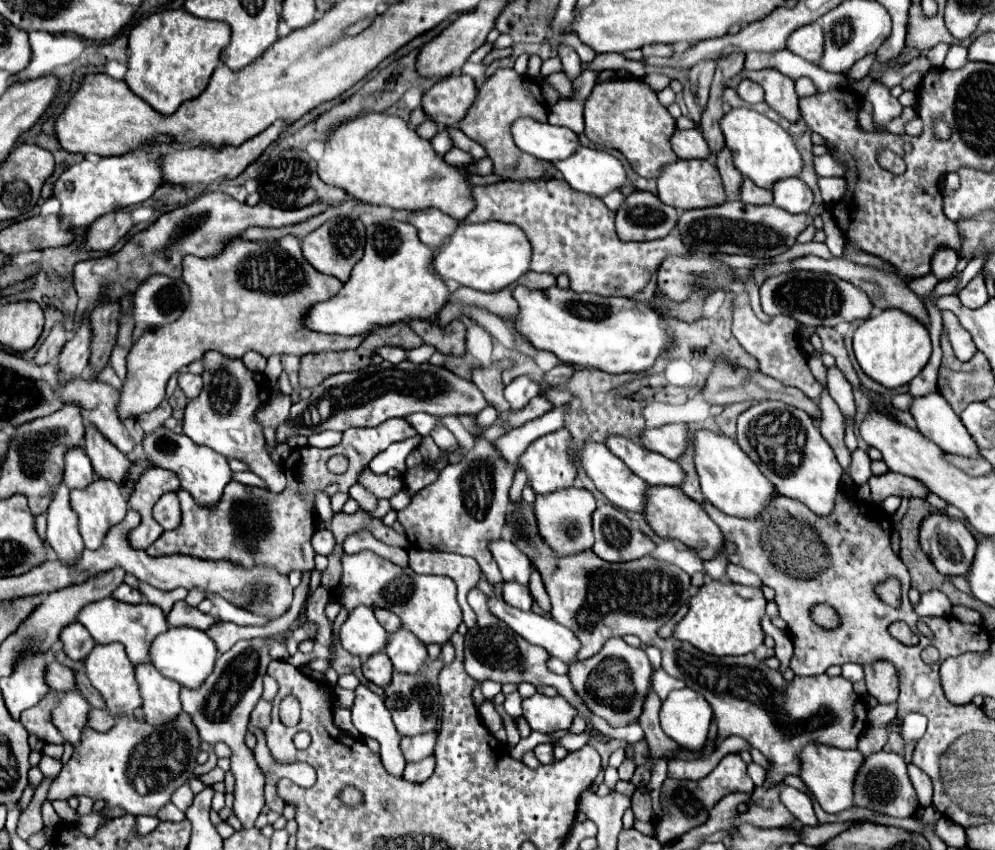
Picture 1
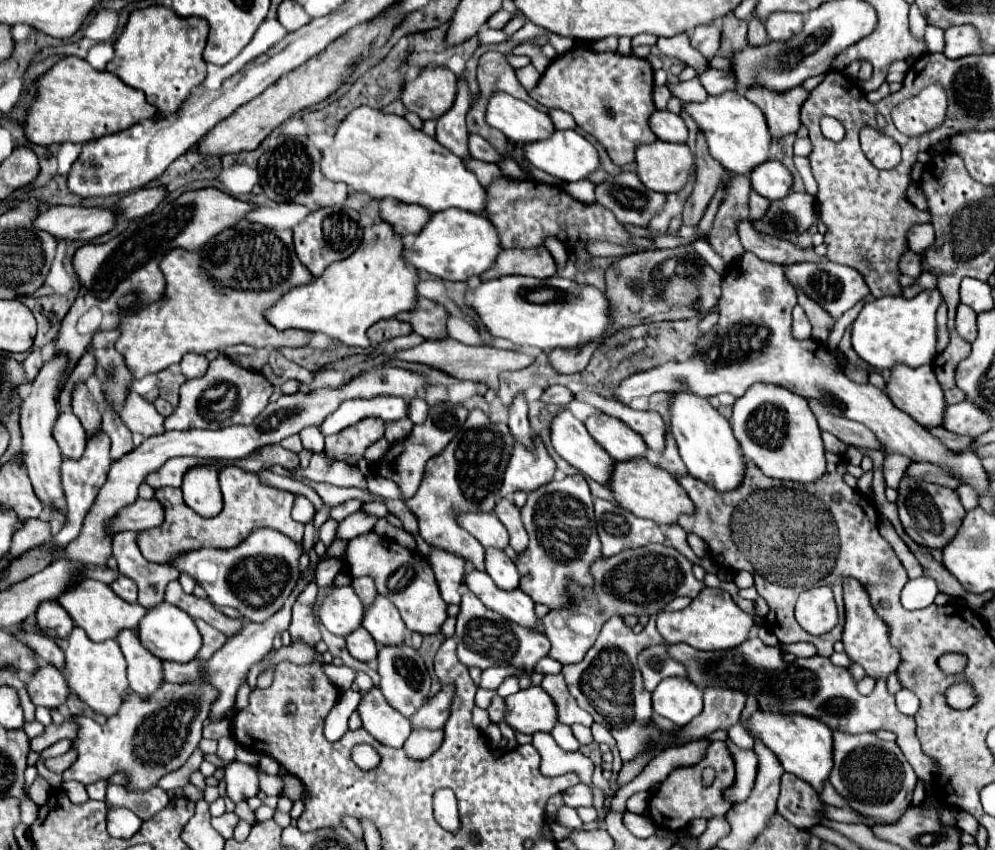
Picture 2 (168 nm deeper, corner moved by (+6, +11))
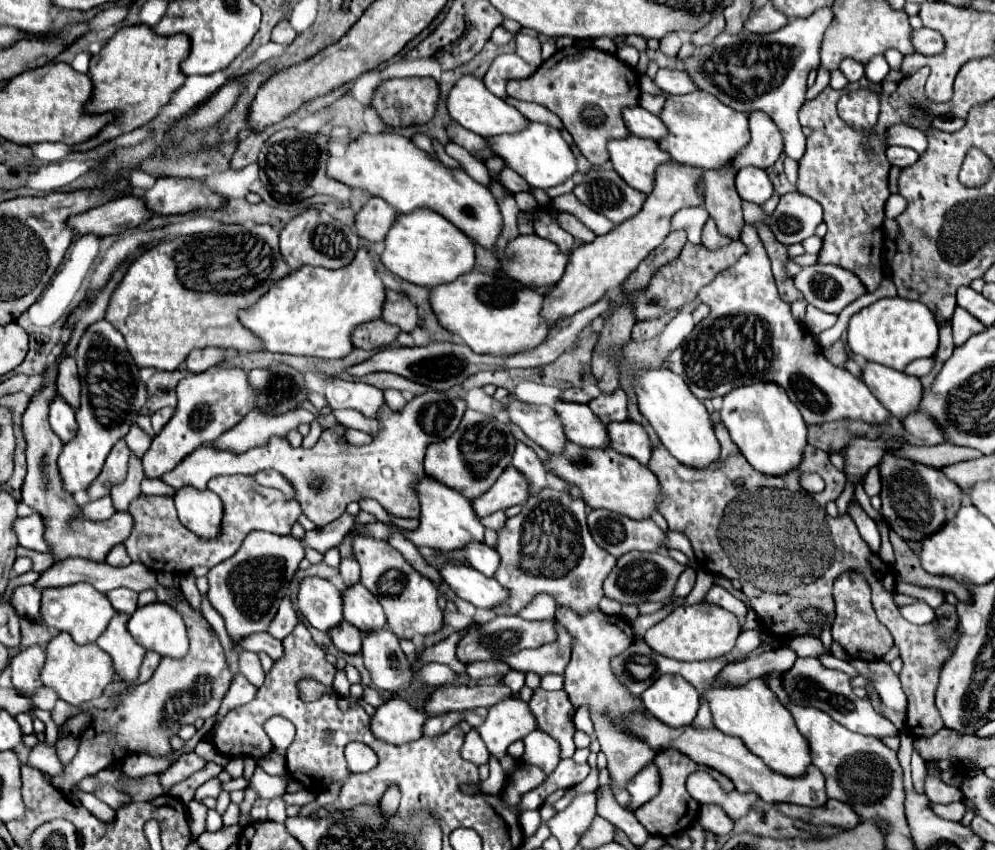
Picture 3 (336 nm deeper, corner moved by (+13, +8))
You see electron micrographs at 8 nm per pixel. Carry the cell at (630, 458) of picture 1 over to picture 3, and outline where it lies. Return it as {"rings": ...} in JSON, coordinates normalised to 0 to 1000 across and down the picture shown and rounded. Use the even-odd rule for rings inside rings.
{"rings":[[[560,471],[558,485],[566,494],[568,513],[586,527],[612,527],[610,501],[596,489],[590,475],[576,475]]]}

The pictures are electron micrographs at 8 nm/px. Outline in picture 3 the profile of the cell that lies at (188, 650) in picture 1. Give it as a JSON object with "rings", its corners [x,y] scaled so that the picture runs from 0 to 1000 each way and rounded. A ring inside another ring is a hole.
{"rings":[[[154,708],[138,715],[128,732],[128,741],[146,765],[172,774],[184,774],[188,769],[184,727],[170,711]]]}

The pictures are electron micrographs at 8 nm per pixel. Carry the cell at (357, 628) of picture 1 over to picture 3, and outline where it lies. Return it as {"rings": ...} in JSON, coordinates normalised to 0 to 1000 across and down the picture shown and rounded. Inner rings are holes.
{"rings":[[[307,680],[301,692],[298,713],[307,729],[323,744],[331,744],[337,734],[345,732],[345,699],[331,682]]]}

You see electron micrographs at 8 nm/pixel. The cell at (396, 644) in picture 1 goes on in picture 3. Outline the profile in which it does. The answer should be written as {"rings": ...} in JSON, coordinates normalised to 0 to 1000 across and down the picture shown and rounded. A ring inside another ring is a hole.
{"rings":[[[357,687],[345,696],[345,725],[351,734],[361,739],[365,746],[377,744],[389,736],[389,727],[381,706],[365,692],[365,687]]]}

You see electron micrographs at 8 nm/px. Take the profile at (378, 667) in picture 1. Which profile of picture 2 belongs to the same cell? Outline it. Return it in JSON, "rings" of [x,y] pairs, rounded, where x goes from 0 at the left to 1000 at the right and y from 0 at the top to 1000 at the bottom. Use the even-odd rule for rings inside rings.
{"rings":[[[360,738],[356,740],[350,749],[348,749],[348,759],[350,766],[356,775],[366,778],[366,780],[376,780],[378,771],[380,771],[380,759],[378,754],[372,749],[372,745],[368,745],[368,740]]]}

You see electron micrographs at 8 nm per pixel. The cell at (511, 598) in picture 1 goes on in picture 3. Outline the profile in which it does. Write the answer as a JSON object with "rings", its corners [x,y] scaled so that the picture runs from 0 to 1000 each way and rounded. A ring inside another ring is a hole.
{"rings":[[[473,638],[467,642],[467,656],[471,666],[481,671],[487,678],[495,678],[502,668],[502,652],[497,645],[483,640],[483,638]]]}

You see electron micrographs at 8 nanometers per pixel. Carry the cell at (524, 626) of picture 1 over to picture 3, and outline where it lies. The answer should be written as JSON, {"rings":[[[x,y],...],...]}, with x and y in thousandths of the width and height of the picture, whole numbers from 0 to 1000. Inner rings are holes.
{"rings":[[[447,664],[443,668],[443,680],[461,704],[473,708],[479,715],[493,718],[512,704],[510,692],[506,692],[497,680],[489,680],[469,664]]]}

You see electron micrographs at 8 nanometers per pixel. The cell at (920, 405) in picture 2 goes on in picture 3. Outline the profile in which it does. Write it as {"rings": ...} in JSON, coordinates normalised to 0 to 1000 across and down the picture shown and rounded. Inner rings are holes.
{"rings":[[[871,426],[867,431],[867,449],[873,454],[873,459],[877,461],[877,466],[904,494],[908,494],[908,489],[922,485],[924,482],[924,471],[928,468],[928,454],[924,452],[922,442],[914,442],[910,438],[904,438],[899,433],[887,433],[887,428],[879,428],[879,426]]]}

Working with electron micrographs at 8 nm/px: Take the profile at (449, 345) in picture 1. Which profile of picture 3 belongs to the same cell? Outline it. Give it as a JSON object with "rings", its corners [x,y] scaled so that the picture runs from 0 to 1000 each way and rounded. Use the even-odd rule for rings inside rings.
{"rings":[[[389,341],[389,353],[385,360],[385,372],[387,379],[401,384],[405,391],[415,391],[417,386],[421,386],[421,369],[419,369],[419,360],[405,346]]]}

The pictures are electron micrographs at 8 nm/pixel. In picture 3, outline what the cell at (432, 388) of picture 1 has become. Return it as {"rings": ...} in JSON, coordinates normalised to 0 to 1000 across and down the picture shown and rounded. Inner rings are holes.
{"rings":[[[260,480],[252,482],[232,508],[220,513],[220,518],[212,520],[212,527],[228,529],[228,532],[248,532],[252,527],[268,525],[272,515],[286,515],[301,499],[313,499],[315,487],[311,482],[292,482],[286,487],[268,487]]]}

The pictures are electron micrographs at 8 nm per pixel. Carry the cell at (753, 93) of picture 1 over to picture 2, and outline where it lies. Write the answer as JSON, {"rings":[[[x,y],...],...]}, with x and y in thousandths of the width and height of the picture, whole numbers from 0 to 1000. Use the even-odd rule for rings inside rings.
{"rings":[[[712,81],[712,84],[706,86],[702,93],[704,93],[706,102],[712,107],[712,112],[722,112],[722,109],[726,109],[726,107],[730,107],[730,105],[738,105],[738,102],[740,102],[738,88],[732,86],[732,84]]]}

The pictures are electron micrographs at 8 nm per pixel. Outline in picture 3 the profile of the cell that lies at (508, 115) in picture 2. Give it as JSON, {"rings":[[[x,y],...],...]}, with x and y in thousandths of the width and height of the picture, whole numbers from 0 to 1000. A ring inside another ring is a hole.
{"rings":[[[465,89],[453,106],[451,115],[449,115],[449,127],[451,134],[455,136],[455,141],[463,148],[467,148],[469,153],[485,160],[485,162],[493,162],[493,160],[502,160],[502,158],[516,158],[516,155],[524,155],[526,151],[530,151],[532,141],[516,125],[512,125],[508,118],[499,115],[497,111],[493,111],[487,99],[475,89]]]}

